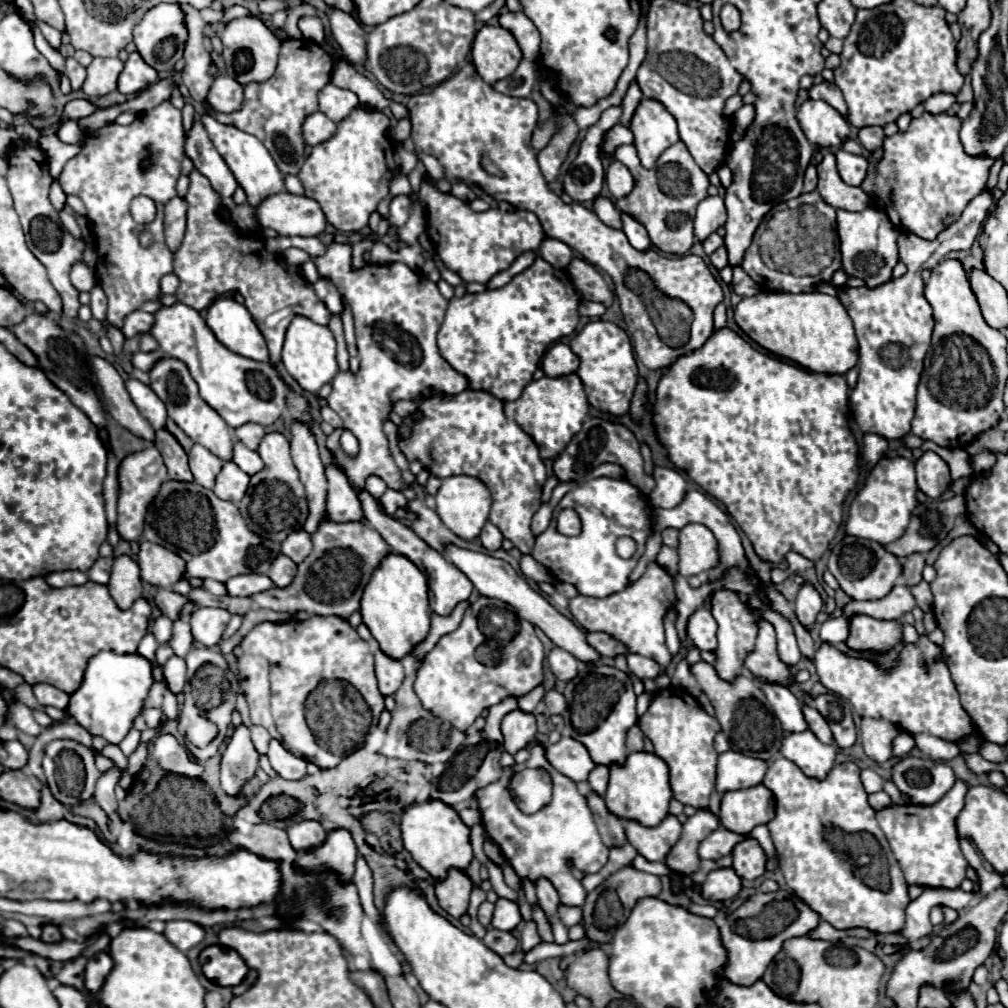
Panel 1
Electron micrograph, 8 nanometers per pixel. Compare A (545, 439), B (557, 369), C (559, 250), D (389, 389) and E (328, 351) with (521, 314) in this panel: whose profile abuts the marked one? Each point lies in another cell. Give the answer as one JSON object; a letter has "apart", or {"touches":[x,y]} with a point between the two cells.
{"A":{"touches":[520,395]},"B":{"touches":[548,349]},"C":{"touches":[550,263]},"D":{"touches":[441,354]},"E":"apart"}

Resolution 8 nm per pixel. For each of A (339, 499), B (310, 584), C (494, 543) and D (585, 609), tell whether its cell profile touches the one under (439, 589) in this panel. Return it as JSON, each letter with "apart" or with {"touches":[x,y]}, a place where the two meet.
{"A":{"touches":[359,503]},"B":{"touches":[379,533]},"C":"apart","D":"apart"}

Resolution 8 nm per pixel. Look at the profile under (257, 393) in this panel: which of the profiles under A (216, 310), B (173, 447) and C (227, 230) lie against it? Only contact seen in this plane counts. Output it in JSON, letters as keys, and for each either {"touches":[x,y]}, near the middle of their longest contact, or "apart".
{"A":{"touches":[230,349]},"B":"apart","C":{"touches":[189,306]}}

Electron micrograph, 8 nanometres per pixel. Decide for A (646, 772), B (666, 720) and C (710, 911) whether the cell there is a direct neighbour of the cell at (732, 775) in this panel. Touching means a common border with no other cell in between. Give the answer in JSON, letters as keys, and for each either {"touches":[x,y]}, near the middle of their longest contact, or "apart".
{"A":"apart","B":{"touches":[715,771]},"C":"apart"}

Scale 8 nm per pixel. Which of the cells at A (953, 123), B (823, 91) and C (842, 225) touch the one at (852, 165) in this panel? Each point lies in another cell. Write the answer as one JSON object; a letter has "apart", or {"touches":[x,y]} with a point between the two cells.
{"A":{"touches":[867,171]},"B":"apart","C":"apart"}

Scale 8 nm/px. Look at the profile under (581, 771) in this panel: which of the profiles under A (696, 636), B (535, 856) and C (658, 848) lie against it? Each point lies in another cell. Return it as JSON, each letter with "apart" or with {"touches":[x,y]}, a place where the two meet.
{"A":"apart","B":{"touches":[554,767]},"C":"apart"}

